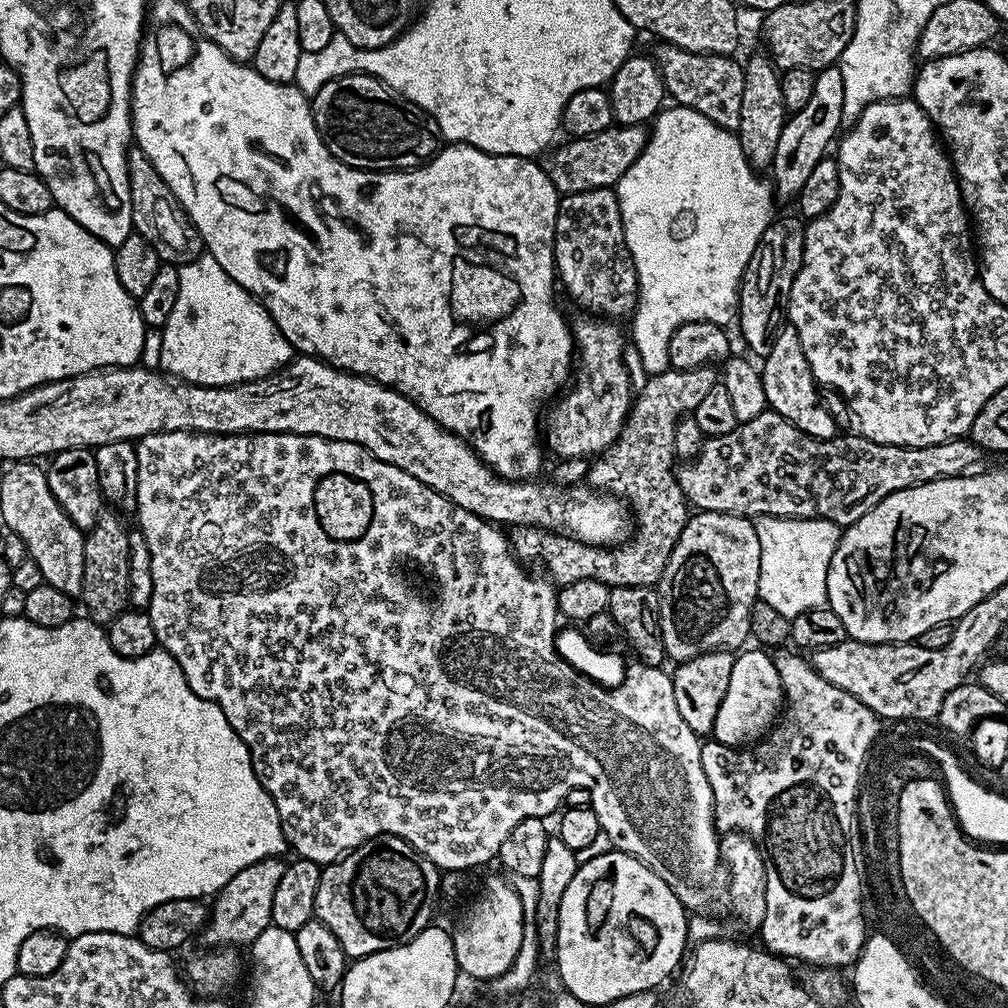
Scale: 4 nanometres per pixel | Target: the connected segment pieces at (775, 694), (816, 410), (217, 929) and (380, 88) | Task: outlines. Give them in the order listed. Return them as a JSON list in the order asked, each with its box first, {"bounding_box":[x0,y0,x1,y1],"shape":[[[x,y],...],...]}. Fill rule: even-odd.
[{"bounding_box":[712,649,784,747],"shape":[[[753,649],[741,651],[730,672],[730,684],[715,716],[712,731],[713,739],[720,744],[745,747],[759,741],[773,727],[783,707],[784,688],[781,686],[775,659],[763,649]]]},{"bounding_box":[760,326,838,440],"shape":[[[790,326],[780,329],[778,338],[774,338],[770,354],[763,357],[760,377],[771,411],[786,418],[786,422],[798,426],[798,430],[816,440],[833,440],[838,435],[835,418],[820,405],[820,396],[816,393],[818,385],[810,370],[810,362],[806,362],[806,354],[802,354],[798,330]]]},{"bounding_box":[202,856,285,946],"shape":[[[268,856],[264,860],[254,862],[216,893],[210,904],[208,922],[202,929],[205,945],[208,946],[250,946],[272,923],[270,906],[274,906],[274,889],[278,887],[278,881],[284,873],[285,861],[283,859]]]},{"bounding_box":[310,76,438,172],"shape":[[[340,76],[326,82],[326,86],[322,86],[322,90],[311,97],[310,103],[312,117],[322,142],[330,150],[330,154],[334,154],[334,158],[351,168],[362,168],[365,172],[411,170],[431,160],[438,151],[438,129],[428,113],[403,96],[397,96],[391,88],[387,88],[381,80],[376,80],[373,76]]]}]

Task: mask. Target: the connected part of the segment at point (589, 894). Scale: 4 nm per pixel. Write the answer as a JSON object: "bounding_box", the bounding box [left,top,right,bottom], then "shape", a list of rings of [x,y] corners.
{"bounding_box":[556,850,689,1006],"shape":[[[619,850],[600,852],[577,867],[562,906],[558,910],[558,938],[556,939],[556,968],[560,971],[563,991],[574,994],[589,1006],[606,1006],[614,998],[638,994],[638,990],[656,990],[659,984],[681,964],[686,956],[684,944],[689,943],[689,913],[678,902],[674,890],[638,858]]]}

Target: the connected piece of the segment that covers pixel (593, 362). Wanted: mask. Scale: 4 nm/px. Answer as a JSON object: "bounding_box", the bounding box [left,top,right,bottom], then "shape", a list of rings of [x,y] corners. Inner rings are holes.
{"bounding_box":[546,314,634,460],"shape":[[[580,314],[577,320],[571,321],[578,363],[570,387],[555,401],[556,409],[546,416],[546,448],[551,455],[553,452],[564,460],[580,460],[583,456],[599,457],[617,443],[628,420],[628,411],[632,408],[634,387],[628,377],[628,368],[624,365],[626,336],[620,333],[616,324],[619,323],[592,314]]]}

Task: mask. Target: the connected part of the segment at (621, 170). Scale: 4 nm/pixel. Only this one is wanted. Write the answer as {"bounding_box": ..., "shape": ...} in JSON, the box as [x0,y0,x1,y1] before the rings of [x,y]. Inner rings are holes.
{"bounding_box":[546,124,649,196],"shape":[[[626,124],[607,128],[593,136],[569,139],[567,141],[569,144],[564,144],[561,148],[553,147],[547,153],[549,156],[546,171],[550,182],[554,182],[557,192],[566,196],[595,188],[613,187],[644,153],[645,148],[648,147],[649,135],[649,129],[645,125]]]}

